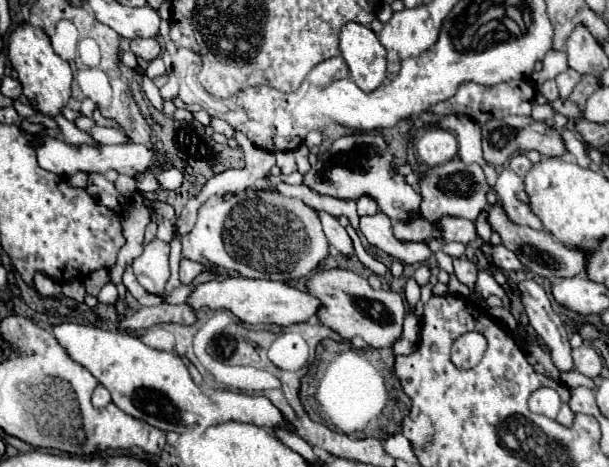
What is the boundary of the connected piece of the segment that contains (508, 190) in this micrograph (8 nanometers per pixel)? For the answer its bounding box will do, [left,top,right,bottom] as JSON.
[494,168,542,230]

